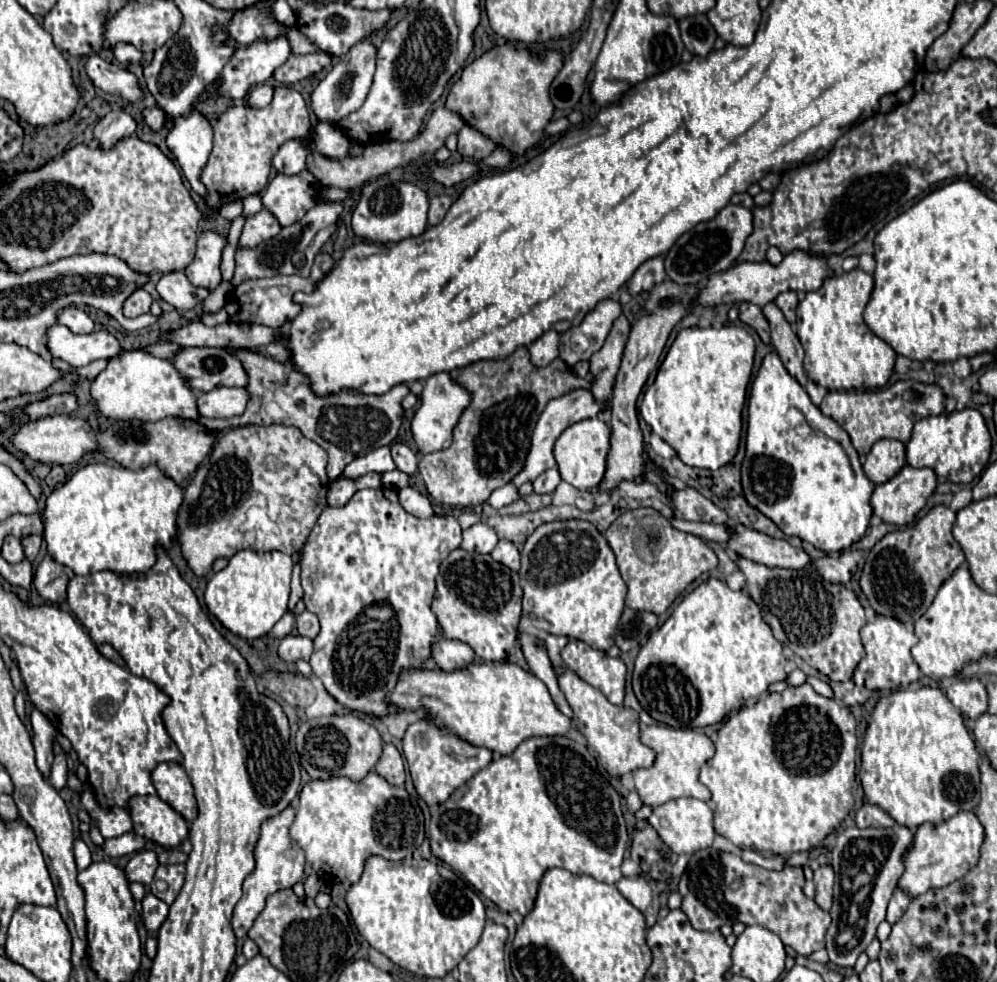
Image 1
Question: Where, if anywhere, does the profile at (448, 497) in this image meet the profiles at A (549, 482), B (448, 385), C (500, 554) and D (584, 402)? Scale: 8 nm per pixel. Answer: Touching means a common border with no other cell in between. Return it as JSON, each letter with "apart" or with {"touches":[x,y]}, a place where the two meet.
{"A":"apart","B":{"touches":[458,418]},"C":"apart","D":{"touches":[537,421]}}

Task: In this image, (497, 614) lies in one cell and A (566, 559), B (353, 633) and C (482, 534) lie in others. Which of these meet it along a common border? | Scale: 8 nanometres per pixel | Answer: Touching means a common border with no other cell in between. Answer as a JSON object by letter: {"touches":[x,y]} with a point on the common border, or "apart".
{"A":{"touches":[522,592]},"B":{"touches":[435,588]},"C":{"touches":[474,551]}}

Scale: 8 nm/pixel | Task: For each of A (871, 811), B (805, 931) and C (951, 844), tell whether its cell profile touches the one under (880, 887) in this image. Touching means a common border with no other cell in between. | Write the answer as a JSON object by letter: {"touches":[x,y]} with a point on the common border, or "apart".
{"A":{"touches":[873,826]},"B":{"touches":[828,928]},"C":{"touches":[904,858]}}

